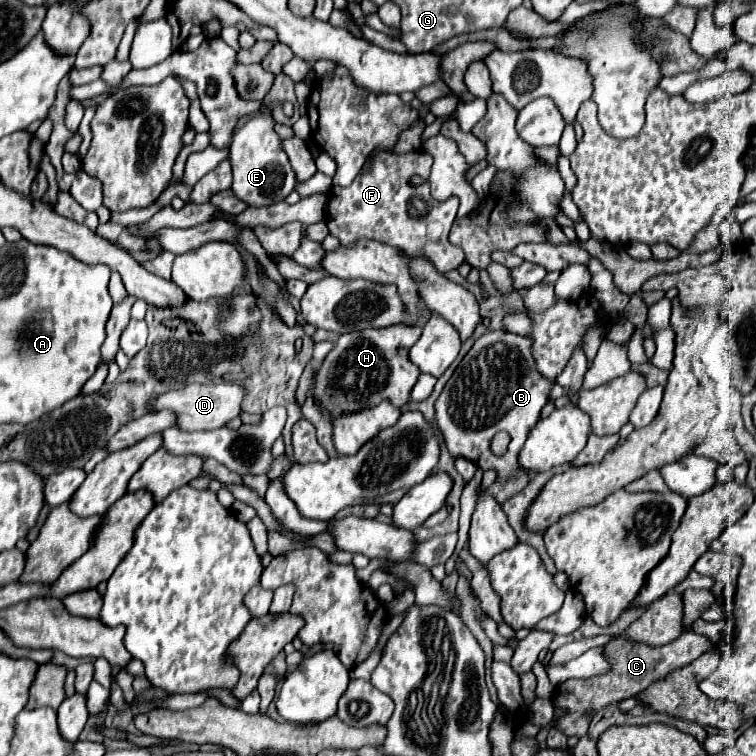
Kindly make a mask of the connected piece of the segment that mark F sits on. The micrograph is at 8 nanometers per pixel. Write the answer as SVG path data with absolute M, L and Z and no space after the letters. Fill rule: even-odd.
M419 149L413 153L405 153L405 155L395 155L395 153L379 153L373 161L373 167L369 173L359 173L355 177L355 181L349 187L331 187L329 193L329 205L327 205L327 227L329 233L335 235L341 245L353 245L355 241L361 239L373 239L373 241L383 241L389 245L395 245L399 249L403 249L407 255L413 257L423 257L429 263L435 265L435 269L439 273L447 273L451 269L455 269L465 257L463 251L457 249L455 245L449 243L447 235L453 227L457 209L459 209L459 197L449 197L445 201L437 201L431 193L429 193L429 181L425 181L423 185L415 187L411 183L413 177L423 177L429 179L431 173L431 165L433 165L433 157Z

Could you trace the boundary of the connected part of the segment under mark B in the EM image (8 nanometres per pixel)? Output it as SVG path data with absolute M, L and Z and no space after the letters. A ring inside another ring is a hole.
M487 331L463 357L435 401L435 421L449 453L473 461L483 471L497 471L497 481L501 483L525 471L519 463L519 451L523 449L529 429L539 421L541 409L551 401L549 393L555 385L553 379L549 381L537 371L531 345L531 337L509 331ZM497 431L507 431L511 435L509 449L503 457L495 457L489 449Z

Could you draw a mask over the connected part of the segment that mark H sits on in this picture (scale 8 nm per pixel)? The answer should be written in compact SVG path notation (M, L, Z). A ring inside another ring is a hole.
M403 323L383 329L343 333L315 375L313 395L317 397L319 405L329 413L329 417L337 413L361 411L377 405L383 399L391 399L391 403L397 407L405 405L419 377L419 367L415 367L409 359L409 349L419 337L419 325Z

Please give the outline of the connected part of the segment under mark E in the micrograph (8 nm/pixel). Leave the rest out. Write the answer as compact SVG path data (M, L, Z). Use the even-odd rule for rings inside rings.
M265 109L263 115L249 119L231 141L229 161L233 165L233 185L231 191L235 197L245 201L251 207L267 207L273 203L283 201L295 187L295 171L287 159L287 153L283 153L281 139L273 131L273 117Z

